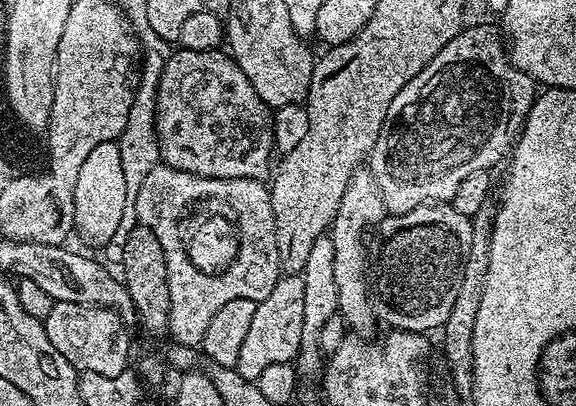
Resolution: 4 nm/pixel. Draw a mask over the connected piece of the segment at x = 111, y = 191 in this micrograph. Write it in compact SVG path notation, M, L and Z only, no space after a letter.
M115 141L99 143L90 150L78 172L74 186L75 231L90 244L100 246L108 243L121 231L121 220L126 202L126 183L120 161L120 152Z

